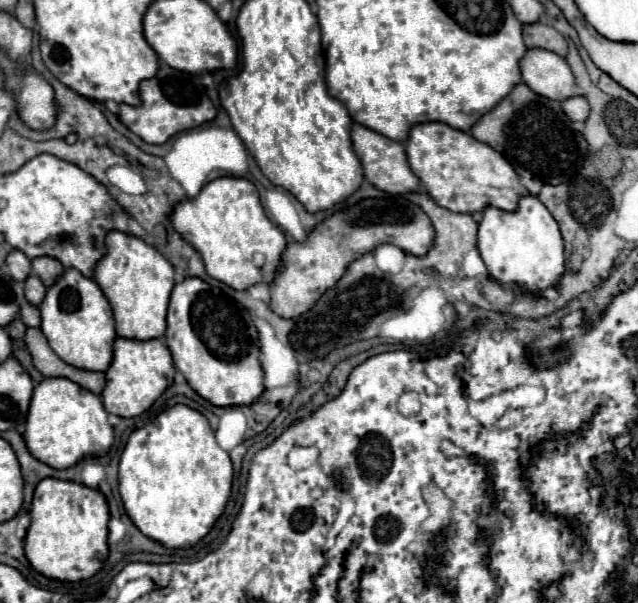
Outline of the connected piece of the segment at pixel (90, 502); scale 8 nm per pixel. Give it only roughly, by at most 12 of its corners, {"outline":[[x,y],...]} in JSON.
{"outline":[[41,479],[25,555],[59,581],[109,555],[99,489]]}

